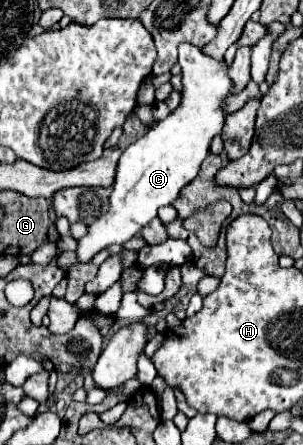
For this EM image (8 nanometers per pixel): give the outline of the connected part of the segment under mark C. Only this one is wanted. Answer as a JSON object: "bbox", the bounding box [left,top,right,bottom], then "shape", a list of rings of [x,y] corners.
{"bbox":[77,43,231,263],"shape":[[[191,43],[179,45],[179,65],[183,69],[181,105],[155,127],[151,127],[141,139],[131,143],[117,165],[117,177],[111,193],[109,213],[101,215],[87,227],[87,235],[77,239],[77,261],[89,263],[101,249],[109,245],[123,245],[137,235],[153,217],[157,209],[171,205],[179,191],[197,177],[199,167],[209,153],[211,139],[221,133],[225,113],[221,109],[223,97],[231,91],[231,79],[227,75],[227,63],[217,63],[205,57],[199,47]]]}

